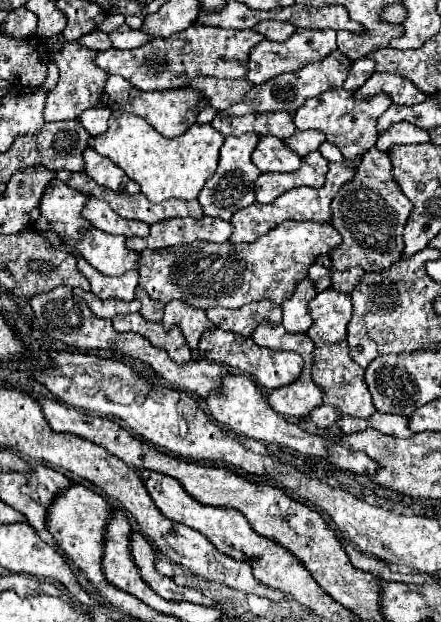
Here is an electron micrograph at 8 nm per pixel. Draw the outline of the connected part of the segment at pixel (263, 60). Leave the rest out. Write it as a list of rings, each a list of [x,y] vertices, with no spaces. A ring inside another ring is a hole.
[[[298,30],[286,42],[270,42],[262,40],[250,50],[248,58],[248,74],[246,80],[252,84],[262,84],[282,72],[294,72],[304,64],[322,60],[330,50],[336,50],[336,32],[334,30]]]

